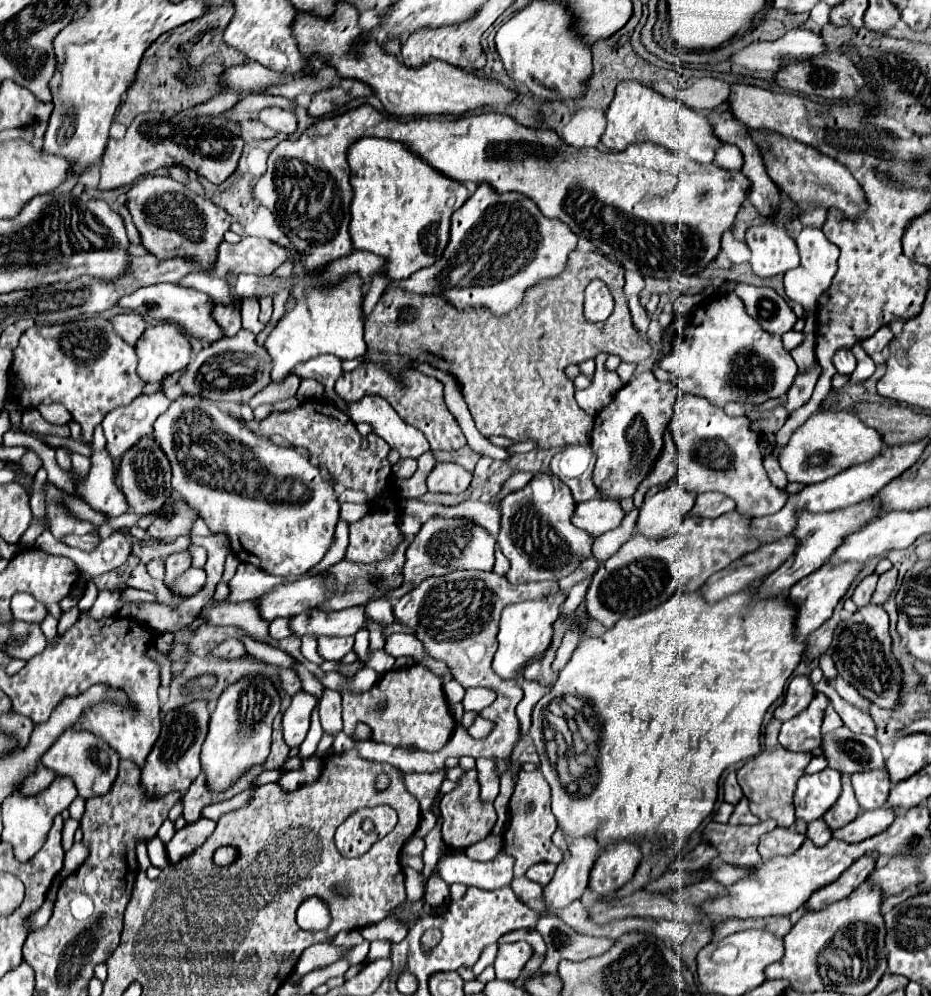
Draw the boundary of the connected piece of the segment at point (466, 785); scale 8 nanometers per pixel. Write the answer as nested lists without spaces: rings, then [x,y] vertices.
[[[465,771],[465,775],[459,779],[459,787],[447,795],[443,795],[443,819],[445,819],[445,843],[451,849],[467,849],[473,843],[485,839],[495,821],[497,813],[493,803],[483,803],[479,799],[479,783],[477,783],[477,771]]]

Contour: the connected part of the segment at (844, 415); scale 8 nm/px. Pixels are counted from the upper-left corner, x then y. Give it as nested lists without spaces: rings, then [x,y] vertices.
[[[825,411],[813,413],[789,439],[779,455],[779,465],[787,475],[787,481],[813,485],[825,481],[857,463],[873,459],[881,451],[881,435],[863,425],[857,415],[849,411]]]

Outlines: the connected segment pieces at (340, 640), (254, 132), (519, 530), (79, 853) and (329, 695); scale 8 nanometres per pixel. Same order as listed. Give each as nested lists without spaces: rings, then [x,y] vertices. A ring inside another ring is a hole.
[[[319,637],[317,651],[325,661],[339,661],[353,647],[353,637]]]
[[[243,121],[241,123],[241,137],[245,143],[257,143],[263,139],[271,139],[277,133],[269,127],[265,127],[261,121]]]
[[[555,479],[553,485],[555,495],[549,503],[535,503],[529,485],[521,491],[509,493],[501,501],[501,531],[497,543],[511,563],[509,571],[505,573],[509,583],[555,581],[573,573],[583,559],[593,557],[593,537],[571,525],[575,501],[569,487],[559,479]]]
[[[75,843],[67,853],[65,853],[65,867],[61,871],[63,877],[67,877],[71,871],[75,871],[81,861],[85,861],[85,857],[89,855],[89,849],[85,849],[85,843]]]
[[[323,691],[323,697],[319,701],[319,713],[321,713],[321,725],[323,731],[329,735],[337,735],[343,729],[341,719],[341,695],[337,691]]]

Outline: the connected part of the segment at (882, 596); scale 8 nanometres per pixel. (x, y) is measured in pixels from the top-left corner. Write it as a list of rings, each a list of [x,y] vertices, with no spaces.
[[[889,569],[887,573],[883,573],[883,575],[879,577],[879,583],[877,583],[877,589],[875,589],[875,593],[873,593],[871,603],[875,603],[875,605],[885,605],[887,599],[891,597],[895,585],[897,585],[897,569]]]

